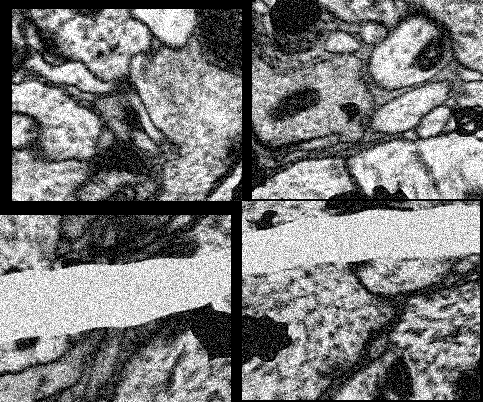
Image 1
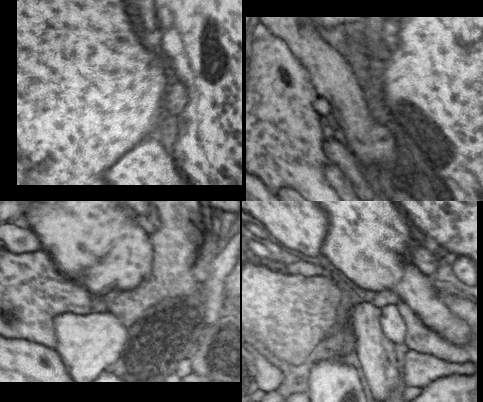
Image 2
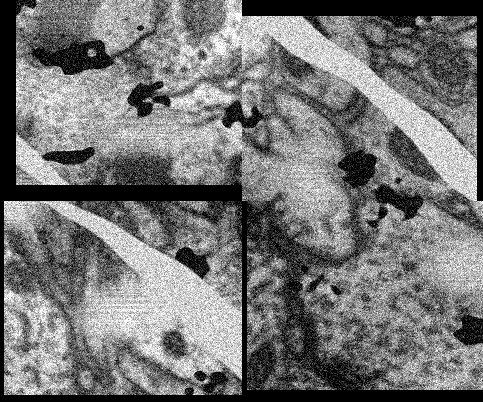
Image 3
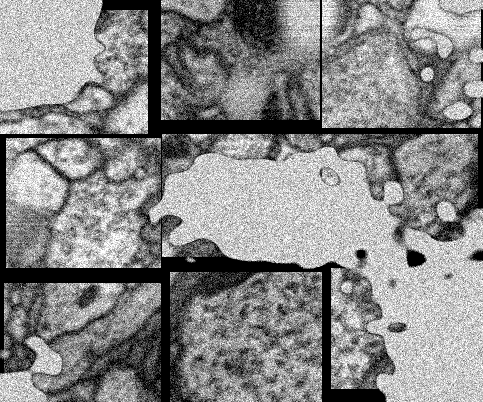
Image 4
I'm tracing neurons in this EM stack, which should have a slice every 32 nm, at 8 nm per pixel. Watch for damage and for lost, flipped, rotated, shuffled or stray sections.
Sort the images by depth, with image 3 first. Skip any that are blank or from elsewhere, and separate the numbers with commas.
3, 1, 4, 2

